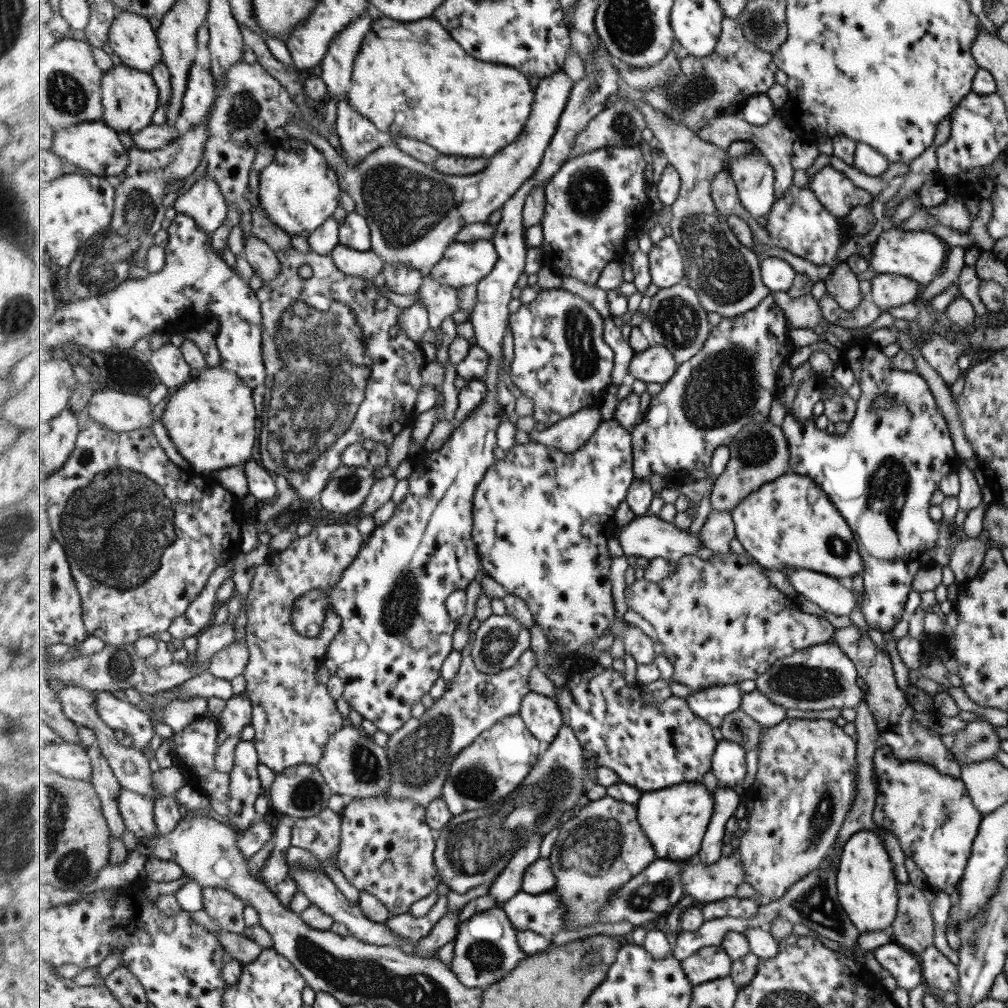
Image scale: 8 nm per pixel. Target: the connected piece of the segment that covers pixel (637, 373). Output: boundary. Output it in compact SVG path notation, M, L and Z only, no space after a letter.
M655 345L653 348L645 350L645 352L637 353L635 358L633 358L633 362L629 365L630 380L635 378L645 383L658 382L666 384L673 378L678 366L675 357L673 357L669 349L665 349L665 347L661 347L661 345Z

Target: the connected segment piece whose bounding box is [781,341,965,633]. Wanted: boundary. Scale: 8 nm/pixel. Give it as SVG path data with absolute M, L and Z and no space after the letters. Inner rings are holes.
M854 341L845 348L844 365L850 368L855 382L858 382L860 395L855 401L853 419L843 434L821 430L812 422L797 422L797 416L792 413L787 414L781 427L791 450L791 472L805 475L821 487L860 544L860 611L867 626L881 633L891 632L900 620L914 574L921 568L947 566L950 536L965 537L963 529L954 522L933 521L927 514L929 497L938 489L939 480L951 473L958 462L947 423L937 410L924 378L914 371L890 369L889 362L891 358L883 356L877 347L859 349ZM873 397L885 397L890 402L889 409L872 406Z

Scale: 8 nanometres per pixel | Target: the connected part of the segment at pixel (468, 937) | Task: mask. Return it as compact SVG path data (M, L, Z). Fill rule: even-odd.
M501 907L475 914L459 926L450 967L455 974L458 974L459 980L469 988L486 988L503 980L528 957L522 949L517 931L516 926Z

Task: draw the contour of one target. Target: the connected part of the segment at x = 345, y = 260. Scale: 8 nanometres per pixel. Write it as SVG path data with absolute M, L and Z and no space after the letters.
M339 244L331 253L333 258L336 258L337 266L345 271L345 275L369 278L369 281L373 281L385 267L384 258L372 250L353 250L353 247Z

